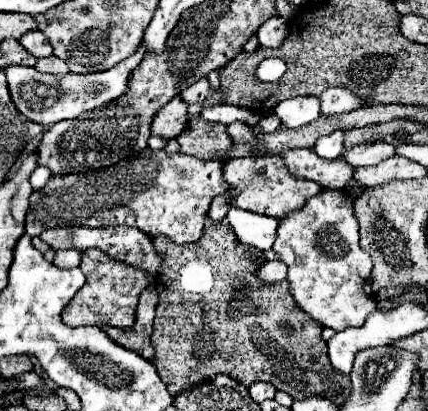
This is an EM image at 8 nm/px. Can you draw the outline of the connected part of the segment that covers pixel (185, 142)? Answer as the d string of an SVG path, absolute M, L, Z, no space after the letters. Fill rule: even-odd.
M195 115L195 117L189 119L189 129L177 137L177 143L181 145L179 151L185 153L185 155L193 155L197 159L225 159L225 153L229 153L231 147L233 147L233 141L225 133L227 133L225 125L207 123L199 115Z

